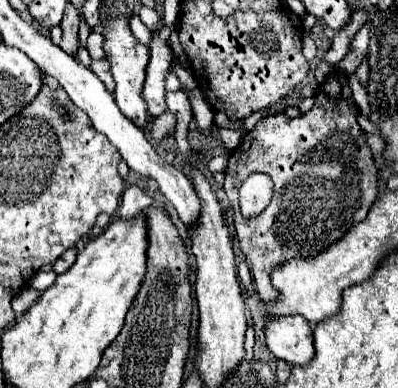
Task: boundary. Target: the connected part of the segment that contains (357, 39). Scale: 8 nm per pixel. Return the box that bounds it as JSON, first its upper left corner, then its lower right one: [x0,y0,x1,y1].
[337,21,372,75]

